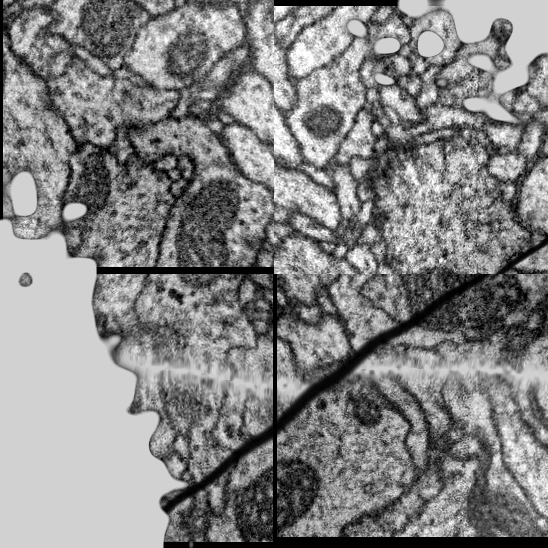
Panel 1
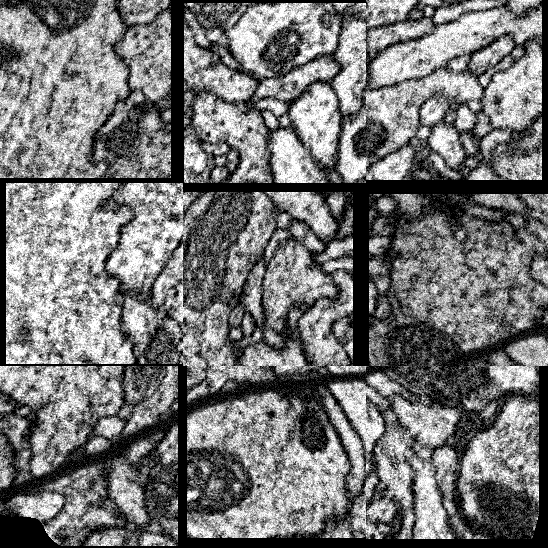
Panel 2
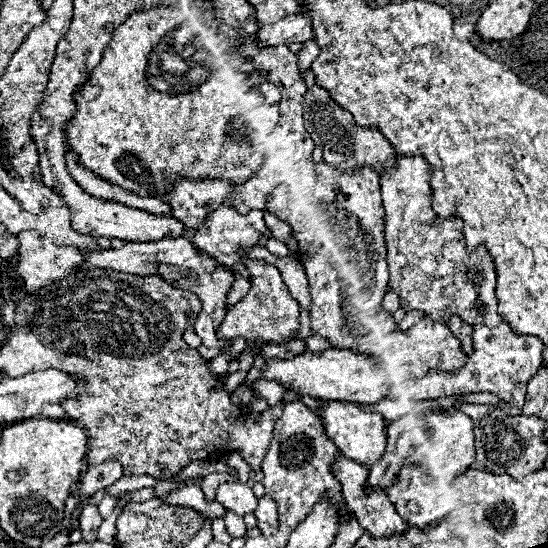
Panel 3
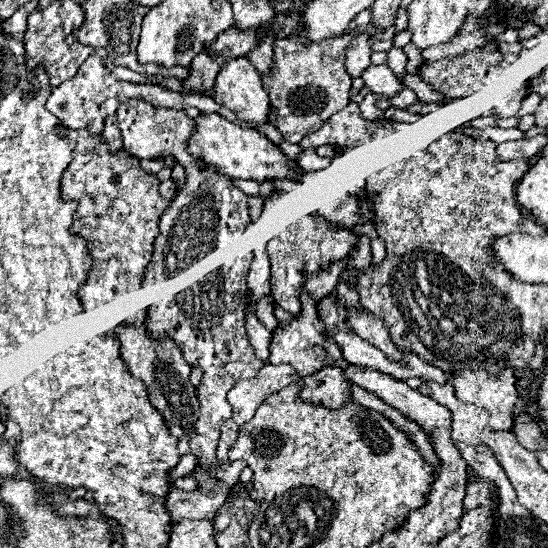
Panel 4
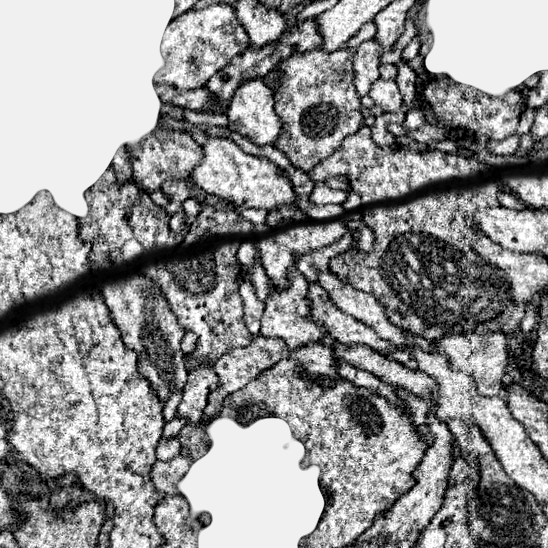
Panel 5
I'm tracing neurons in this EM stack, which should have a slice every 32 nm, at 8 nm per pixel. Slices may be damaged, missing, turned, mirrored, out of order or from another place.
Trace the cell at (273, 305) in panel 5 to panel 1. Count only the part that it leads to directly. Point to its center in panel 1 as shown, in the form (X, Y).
(313, 347)

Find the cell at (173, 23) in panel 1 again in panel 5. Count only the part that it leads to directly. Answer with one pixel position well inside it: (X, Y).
(188, 53)

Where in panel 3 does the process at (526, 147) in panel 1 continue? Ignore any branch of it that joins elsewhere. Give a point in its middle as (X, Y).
(89, 521)

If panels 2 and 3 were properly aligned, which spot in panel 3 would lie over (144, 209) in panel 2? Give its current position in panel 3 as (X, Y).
(429, 222)

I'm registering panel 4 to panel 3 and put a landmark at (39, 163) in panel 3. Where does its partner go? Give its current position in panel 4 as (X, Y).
(467, 484)

